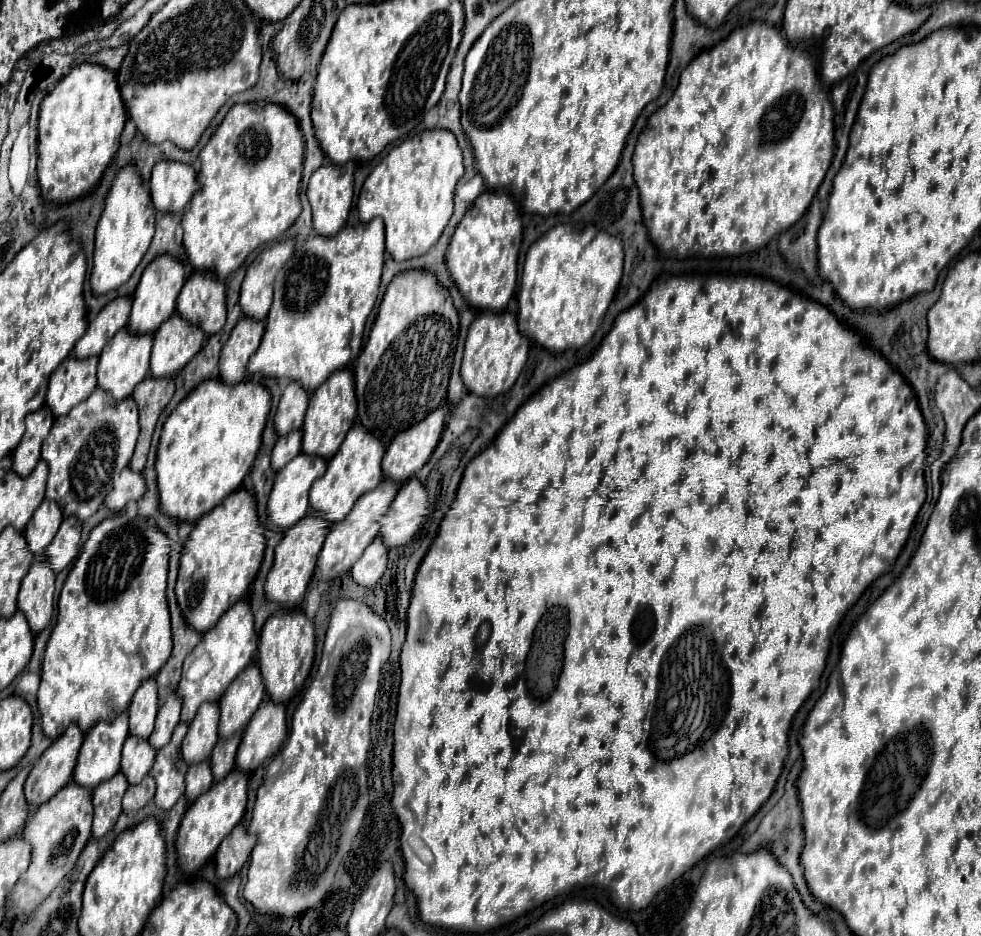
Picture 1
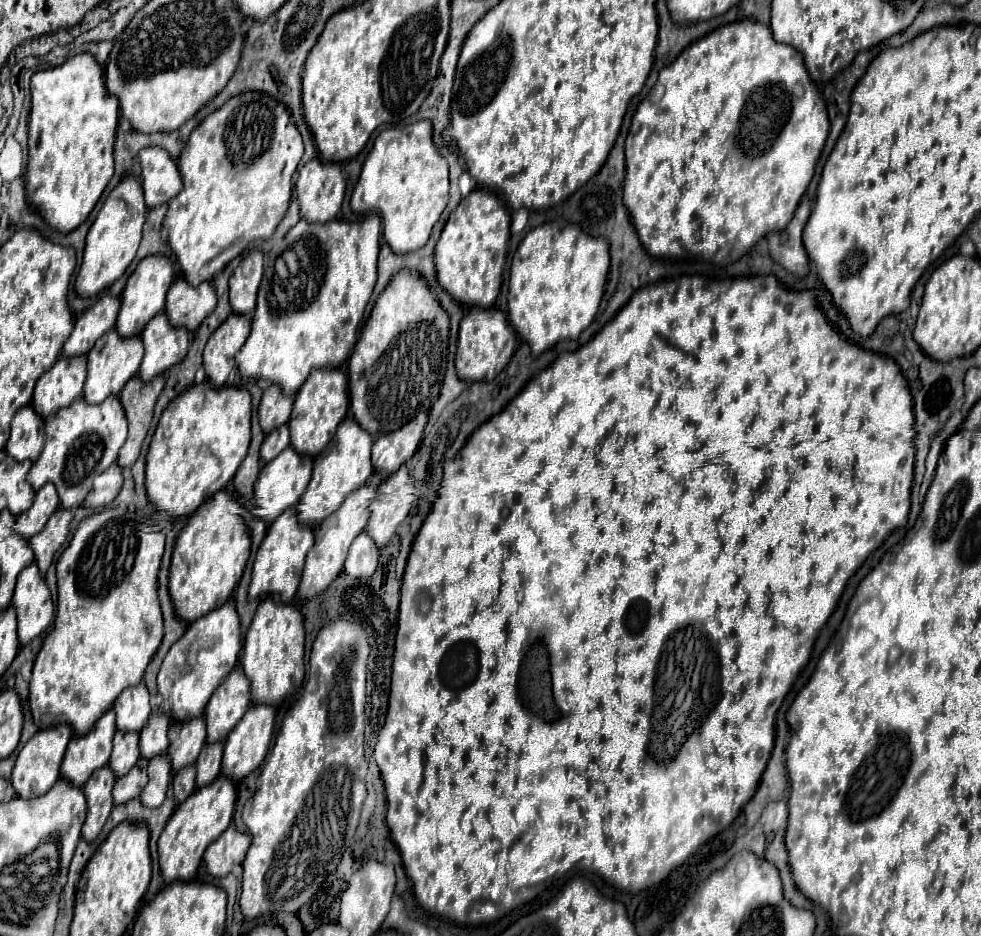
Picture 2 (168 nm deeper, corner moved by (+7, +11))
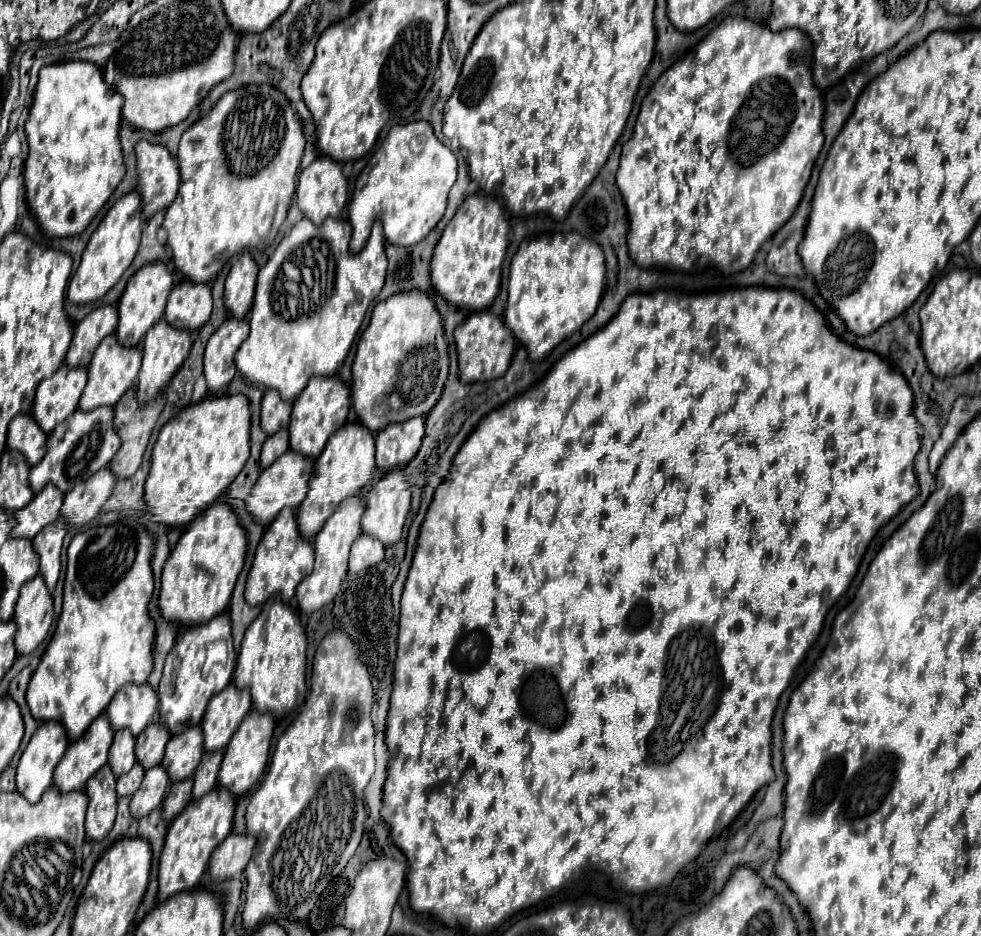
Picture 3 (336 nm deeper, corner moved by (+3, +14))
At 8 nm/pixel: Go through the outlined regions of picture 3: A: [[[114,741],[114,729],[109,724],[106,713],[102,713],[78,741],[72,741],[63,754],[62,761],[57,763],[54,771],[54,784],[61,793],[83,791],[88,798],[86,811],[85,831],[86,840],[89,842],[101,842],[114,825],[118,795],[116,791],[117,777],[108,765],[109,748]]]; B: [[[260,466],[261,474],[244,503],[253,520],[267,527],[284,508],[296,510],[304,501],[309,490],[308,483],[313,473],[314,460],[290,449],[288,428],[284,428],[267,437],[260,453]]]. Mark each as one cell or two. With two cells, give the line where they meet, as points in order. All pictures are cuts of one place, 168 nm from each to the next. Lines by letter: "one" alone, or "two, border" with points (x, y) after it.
A: two, border (107, 764), (99, 768), (86, 781), (85, 789)
B: two, border (289, 449), (275, 459), (262, 469)

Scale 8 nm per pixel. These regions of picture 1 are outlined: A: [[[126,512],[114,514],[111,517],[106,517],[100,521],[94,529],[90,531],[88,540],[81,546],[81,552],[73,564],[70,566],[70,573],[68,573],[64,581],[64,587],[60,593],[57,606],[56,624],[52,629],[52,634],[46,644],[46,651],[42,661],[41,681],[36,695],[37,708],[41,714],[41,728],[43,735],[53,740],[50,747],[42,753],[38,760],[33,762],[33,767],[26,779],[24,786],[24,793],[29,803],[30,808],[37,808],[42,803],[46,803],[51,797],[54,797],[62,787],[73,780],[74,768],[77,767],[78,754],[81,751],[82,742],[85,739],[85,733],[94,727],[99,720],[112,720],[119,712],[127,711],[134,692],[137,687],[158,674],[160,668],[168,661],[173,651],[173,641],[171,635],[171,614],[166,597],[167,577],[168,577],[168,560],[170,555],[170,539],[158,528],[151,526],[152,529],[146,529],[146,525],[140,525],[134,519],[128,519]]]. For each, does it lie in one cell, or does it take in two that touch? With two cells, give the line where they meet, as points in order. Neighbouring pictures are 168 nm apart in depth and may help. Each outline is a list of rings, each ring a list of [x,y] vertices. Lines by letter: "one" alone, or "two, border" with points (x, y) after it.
A: two, border (84, 734), (72, 722), (62, 734), (53, 740)

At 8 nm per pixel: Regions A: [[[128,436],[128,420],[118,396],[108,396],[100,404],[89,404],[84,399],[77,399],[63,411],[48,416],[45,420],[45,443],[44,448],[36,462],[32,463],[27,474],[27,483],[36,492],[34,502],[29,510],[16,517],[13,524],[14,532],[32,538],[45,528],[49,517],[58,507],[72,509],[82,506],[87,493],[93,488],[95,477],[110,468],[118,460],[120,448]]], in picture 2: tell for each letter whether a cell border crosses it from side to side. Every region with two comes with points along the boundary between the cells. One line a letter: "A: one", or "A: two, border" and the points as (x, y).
A: two, border (36, 492), (45, 483), (52, 483), (60, 506)

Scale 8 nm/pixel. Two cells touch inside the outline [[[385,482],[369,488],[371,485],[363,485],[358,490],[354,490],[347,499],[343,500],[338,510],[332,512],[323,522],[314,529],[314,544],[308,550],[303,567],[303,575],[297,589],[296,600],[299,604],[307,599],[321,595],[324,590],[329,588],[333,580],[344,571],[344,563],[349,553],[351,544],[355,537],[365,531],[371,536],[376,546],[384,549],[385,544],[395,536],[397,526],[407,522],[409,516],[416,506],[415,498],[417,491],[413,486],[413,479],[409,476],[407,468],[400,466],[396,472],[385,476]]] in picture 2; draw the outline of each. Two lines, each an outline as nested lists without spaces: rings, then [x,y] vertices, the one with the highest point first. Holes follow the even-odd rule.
[[[400,466],[396,472],[385,476],[385,482],[376,485],[376,494],[371,500],[370,517],[365,528],[376,546],[384,549],[395,536],[397,526],[407,522],[416,506],[417,491],[407,468]]]
[[[363,485],[358,490],[354,490],[347,499],[343,500],[338,510],[332,512],[323,522],[314,529],[314,544],[308,550],[303,567],[303,575],[297,589],[296,600],[299,604],[307,599],[321,595],[329,588],[333,580],[344,571],[344,563],[349,553],[351,544],[355,537],[361,534],[367,526],[370,517],[370,504],[375,497],[376,489],[371,485]]]

